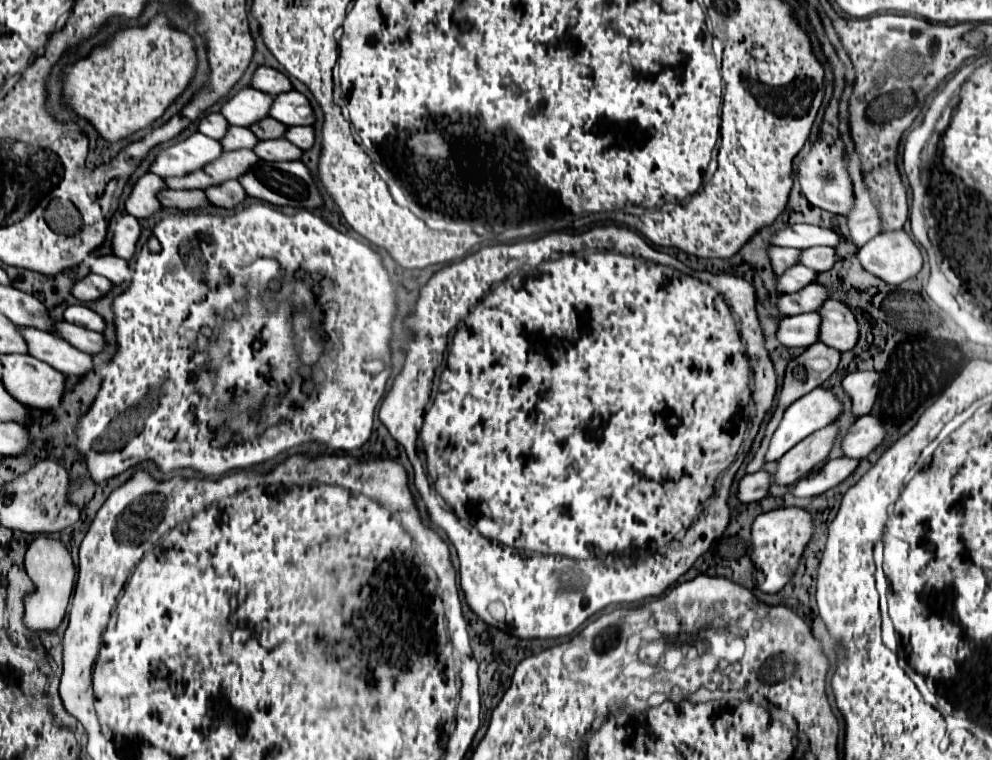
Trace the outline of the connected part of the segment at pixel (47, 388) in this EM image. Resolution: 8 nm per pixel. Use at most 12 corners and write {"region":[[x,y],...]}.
{"region":[[3,354],[3,386],[21,404],[51,410],[65,376],[29,354]]}

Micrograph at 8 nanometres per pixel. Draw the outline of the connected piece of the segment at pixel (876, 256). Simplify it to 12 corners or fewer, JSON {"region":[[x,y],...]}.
{"region":[[905,230],[881,232],[859,248],[859,262],[887,284],[921,270]]}

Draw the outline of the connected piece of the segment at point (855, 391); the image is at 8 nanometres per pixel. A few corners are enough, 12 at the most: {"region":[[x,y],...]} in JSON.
{"region":[[851,372],[843,390],[857,416],[869,414],[879,394],[877,372]]}

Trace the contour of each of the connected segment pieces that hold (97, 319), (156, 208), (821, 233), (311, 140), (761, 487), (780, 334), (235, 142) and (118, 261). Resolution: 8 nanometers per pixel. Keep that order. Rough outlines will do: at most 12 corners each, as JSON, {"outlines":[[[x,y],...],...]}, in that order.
{"outlines":[[[69,306],[65,320],[95,332],[105,320],[87,306]],[[145,174],[133,186],[125,210],[135,218],[161,212],[159,192],[167,184],[157,174]],[[795,224],[779,230],[775,246],[837,246],[831,228]],[[291,126],[285,134],[301,150],[315,144],[313,126]],[[759,470],[739,484],[739,500],[755,502],[767,496],[771,474]],[[817,312],[787,316],[777,338],[787,348],[819,342]],[[229,128],[221,140],[225,150],[255,148],[257,136],[249,128]],[[117,256],[89,258],[91,272],[113,284],[129,280],[129,262]]]}

